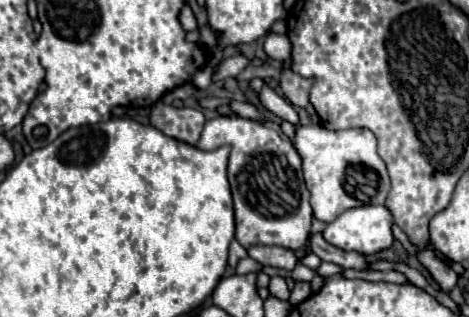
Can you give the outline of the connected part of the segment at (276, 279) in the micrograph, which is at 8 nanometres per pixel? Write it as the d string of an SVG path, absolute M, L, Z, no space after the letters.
M274 275L274 277L270 279L268 289L270 289L270 293L272 293L274 297L278 297L278 299L288 299L288 295L290 295L290 291L288 291L288 287L286 287L286 279L280 277L280 275Z

